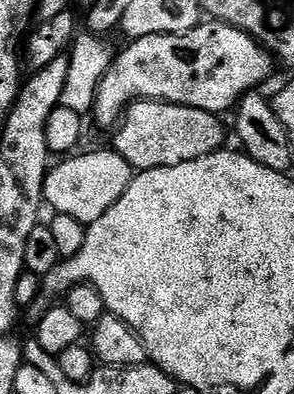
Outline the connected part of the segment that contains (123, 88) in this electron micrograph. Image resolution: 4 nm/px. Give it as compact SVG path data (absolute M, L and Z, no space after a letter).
M204 20L188 33L166 33L134 38L128 49L119 49L109 71L101 79L95 96L93 118L101 128L110 130L118 126L127 106L135 101L164 101L170 105L184 105L206 113L223 115L226 109L234 110L245 94L260 88L262 81L271 77L273 58L259 42L223 21Z

